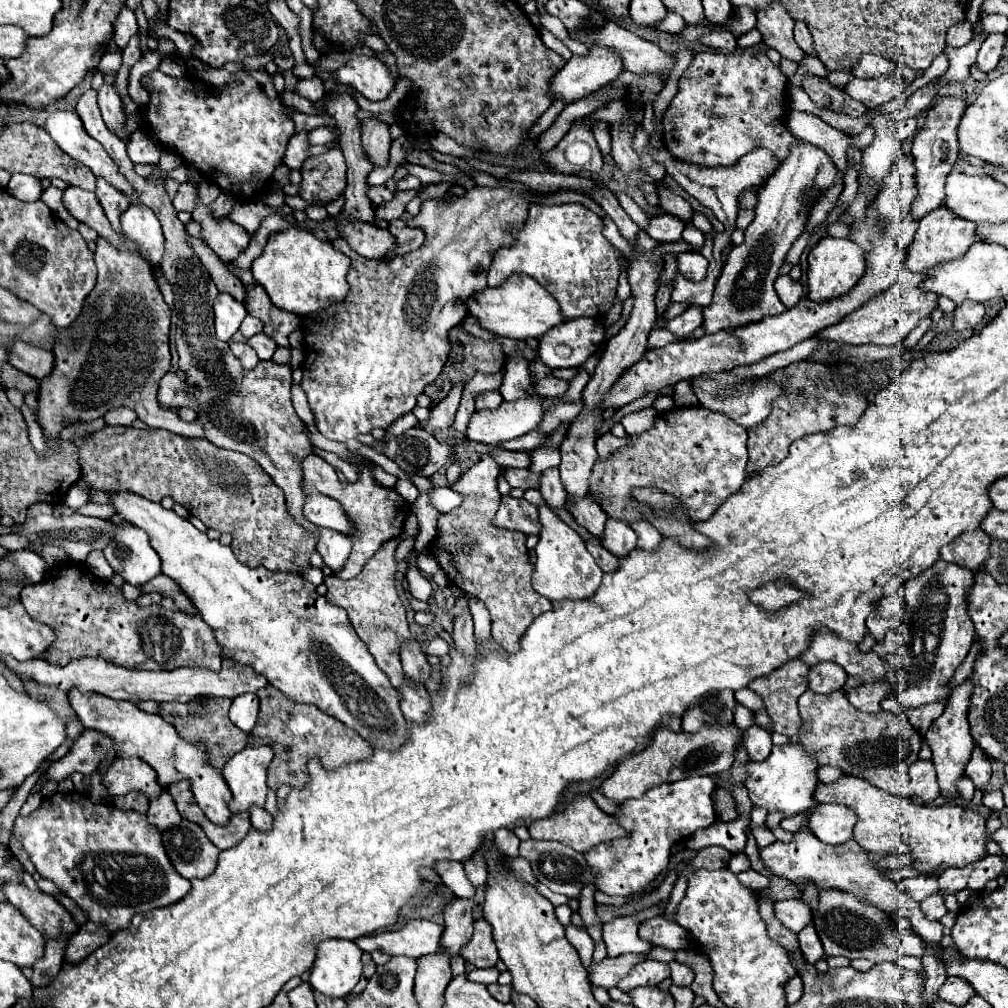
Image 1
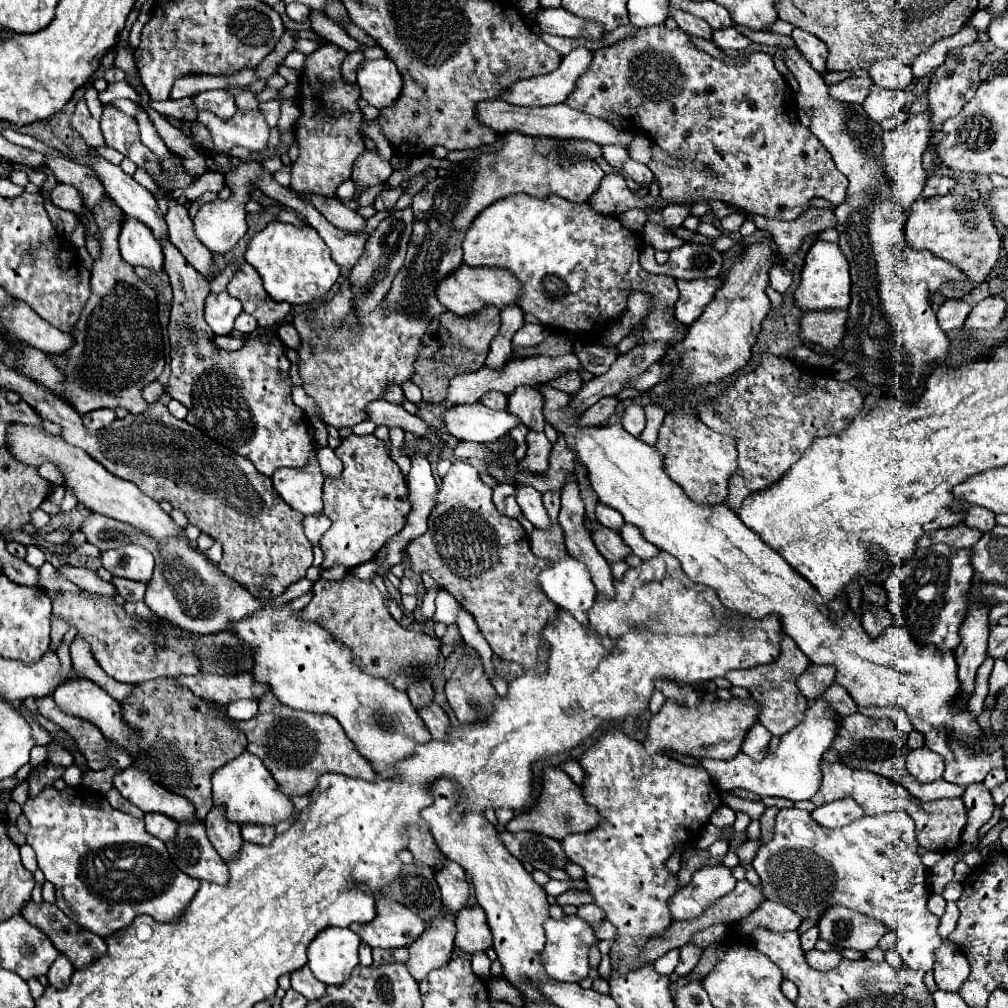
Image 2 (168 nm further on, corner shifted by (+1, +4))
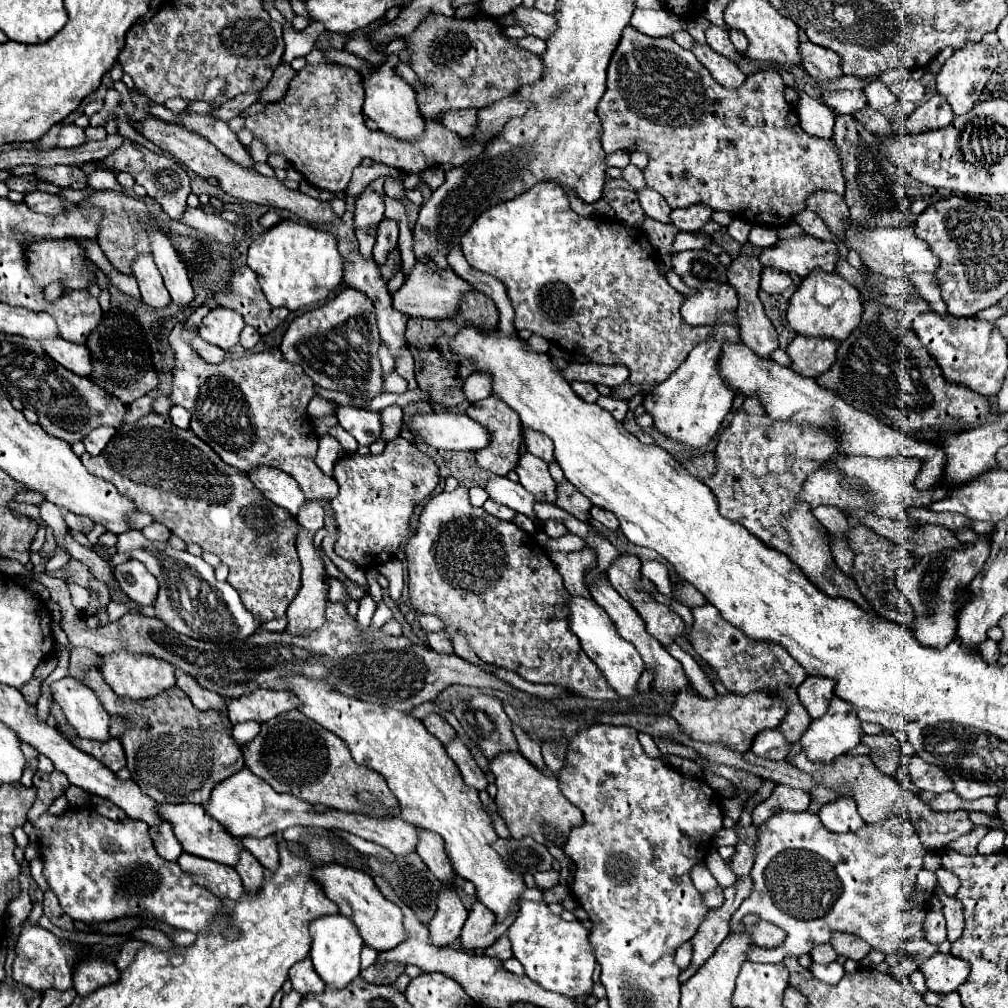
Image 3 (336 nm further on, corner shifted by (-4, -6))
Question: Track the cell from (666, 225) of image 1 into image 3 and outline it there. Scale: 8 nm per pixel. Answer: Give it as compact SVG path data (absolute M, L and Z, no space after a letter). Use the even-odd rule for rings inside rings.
M696 205L696 207L686 207L686 209L674 209L670 213L670 221L672 225L676 225L680 231L698 231L706 221L710 221L712 211L708 211L708 207L704 205Z

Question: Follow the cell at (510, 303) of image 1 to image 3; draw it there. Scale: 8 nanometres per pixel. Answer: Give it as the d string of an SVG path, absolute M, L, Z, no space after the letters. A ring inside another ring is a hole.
M416 263L410 277L404 281L400 291L392 295L394 307L402 313L408 313L410 317L422 317L422 319L450 319L456 315L460 307L460 299L472 291L472 285L468 285L464 279L460 279L452 269L448 271L428 271L424 263Z

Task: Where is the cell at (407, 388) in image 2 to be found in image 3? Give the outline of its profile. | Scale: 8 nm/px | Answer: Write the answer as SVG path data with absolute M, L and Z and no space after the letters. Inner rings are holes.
M392 371L392 373L384 379L384 391L404 393L404 391L408 391L408 383L406 383L406 379L402 379L396 371Z

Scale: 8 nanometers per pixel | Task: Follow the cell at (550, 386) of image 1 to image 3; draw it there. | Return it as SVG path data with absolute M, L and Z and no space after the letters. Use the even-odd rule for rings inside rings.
M576 381L576 383L570 383L570 387L574 389L574 393L580 397L580 399L584 399L584 401L590 401L590 403L594 403L600 395L598 395L598 391L596 391L596 387L592 385L592 383L582 383L582 381Z

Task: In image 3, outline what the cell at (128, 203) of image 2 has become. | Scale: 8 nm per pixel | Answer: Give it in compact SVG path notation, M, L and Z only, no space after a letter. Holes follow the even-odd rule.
M146 225L148 239L150 239L150 251L154 255L154 261L164 277L166 289L170 291L170 297L180 305L190 305L194 299L194 291L186 273L184 263L180 261L176 249L172 247L170 237L156 225Z

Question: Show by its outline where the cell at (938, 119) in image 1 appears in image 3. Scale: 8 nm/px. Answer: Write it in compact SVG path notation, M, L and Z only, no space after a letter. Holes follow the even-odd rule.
M968 43L968 47L954 51L954 55L942 65L940 73L936 75L936 91L950 103L954 115L964 115L964 113L972 111L972 107L980 99L980 95L996 67L998 67L996 47L990 47L986 43Z

